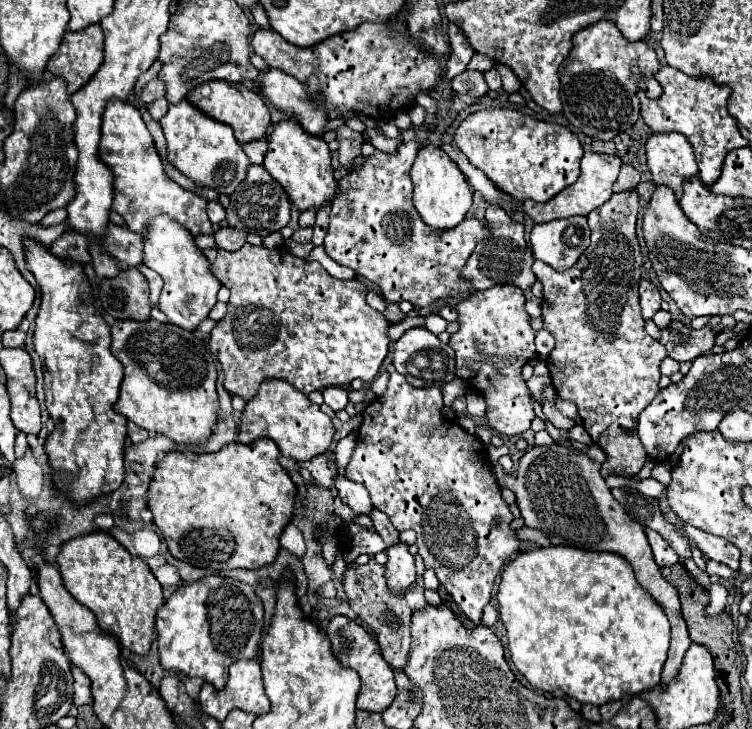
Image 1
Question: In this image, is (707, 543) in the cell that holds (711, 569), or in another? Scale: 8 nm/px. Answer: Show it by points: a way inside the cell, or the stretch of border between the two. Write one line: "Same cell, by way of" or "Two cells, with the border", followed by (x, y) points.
Two cells, with the border (710, 559), (725, 564), (726, 566), (728, 566), (729, 569), (732, 569), (736, 574)

